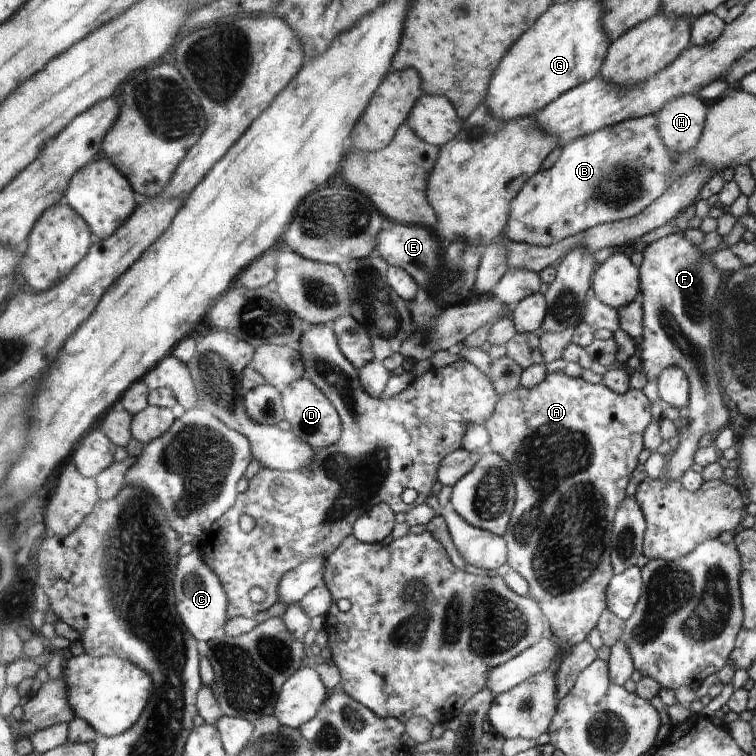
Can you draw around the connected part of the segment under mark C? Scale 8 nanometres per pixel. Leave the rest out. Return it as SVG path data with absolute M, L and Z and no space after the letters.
M196 547L188 556L180 559L178 565L178 576L176 576L176 592L178 598L178 610L190 632L198 638L209 643L218 636L218 632L228 622L228 608L230 608L230 596L218 578L218 574L204 562L202 552Z

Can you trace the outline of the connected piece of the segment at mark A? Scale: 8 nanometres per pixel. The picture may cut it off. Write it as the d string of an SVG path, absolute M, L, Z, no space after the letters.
M559 371L548 372L538 386L524 388L524 386L518 385L508 394L504 394L501 400L498 400L497 410L484 424L489 431L488 446L492 446L492 450L498 448L498 452L510 464L510 470L512 470L512 476L516 482L516 504L514 504L514 512L512 512L512 518L510 518L506 534L504 534L504 540L508 546L508 564L530 584L530 596L541 605L546 620L549 620L549 628L552 632L550 638L560 644L567 644L571 647L582 642L590 630L597 628L597 624L608 606L605 596L608 593L609 582L614 576L610 556L612 523L618 506L624 502L624 488L630 480L630 474L634 472L634 468L638 464L638 454L644 450L642 432L648 426L648 422L652 422L650 402L641 389L631 388L626 394L619 395L606 388L605 384L588 383L582 377L569 377L564 371Z

